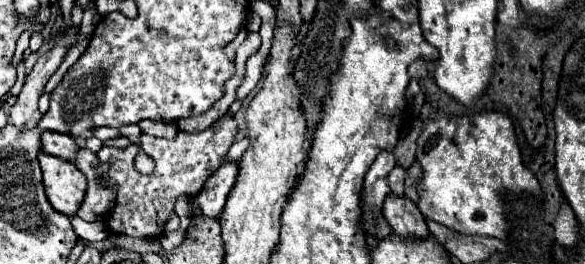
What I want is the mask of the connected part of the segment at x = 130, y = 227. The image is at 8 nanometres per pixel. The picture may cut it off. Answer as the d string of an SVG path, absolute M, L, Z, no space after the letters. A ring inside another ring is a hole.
M224 113L216 123L212 123L204 131L178 131L174 139L150 137L146 133L140 135L140 143L130 143L126 149L102 147L96 157L104 165L110 163L108 171L100 175L100 181L106 183L116 193L114 207L104 219L104 225L118 235L140 237L140 239L156 239L164 233L164 225L174 213L174 205L182 195L196 197L208 177L220 167L226 157L230 145L238 135L238 121L234 115ZM138 151L146 151L156 161L156 169L152 175L142 175L134 169L134 157Z

